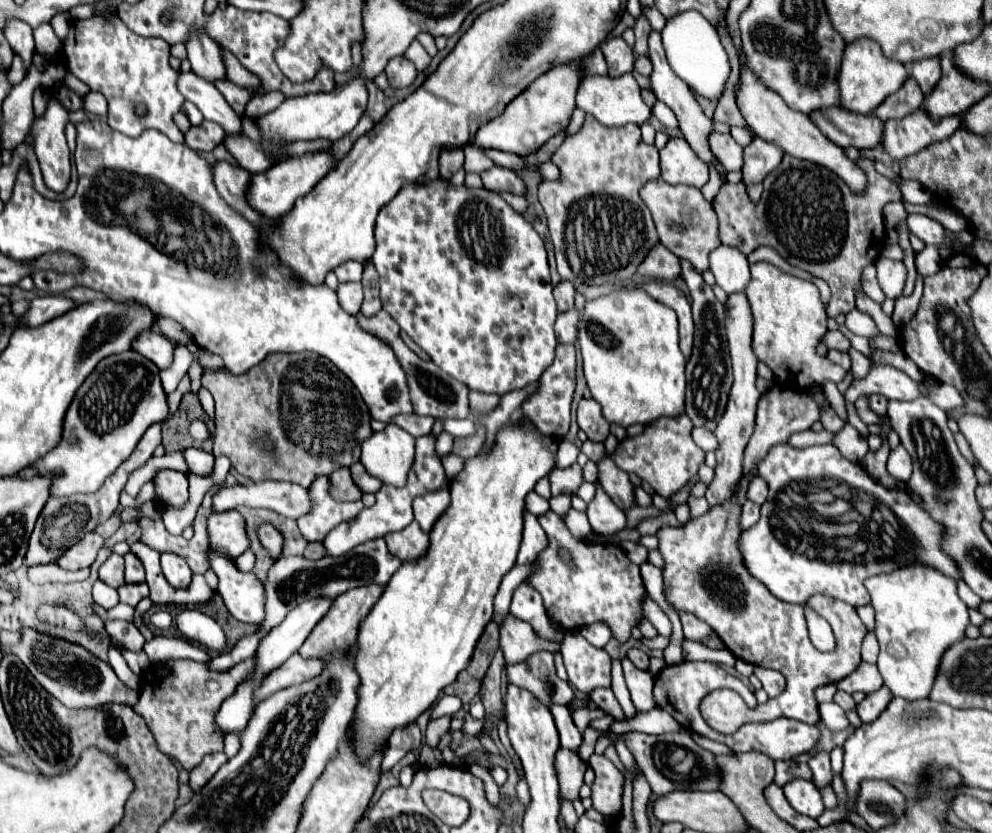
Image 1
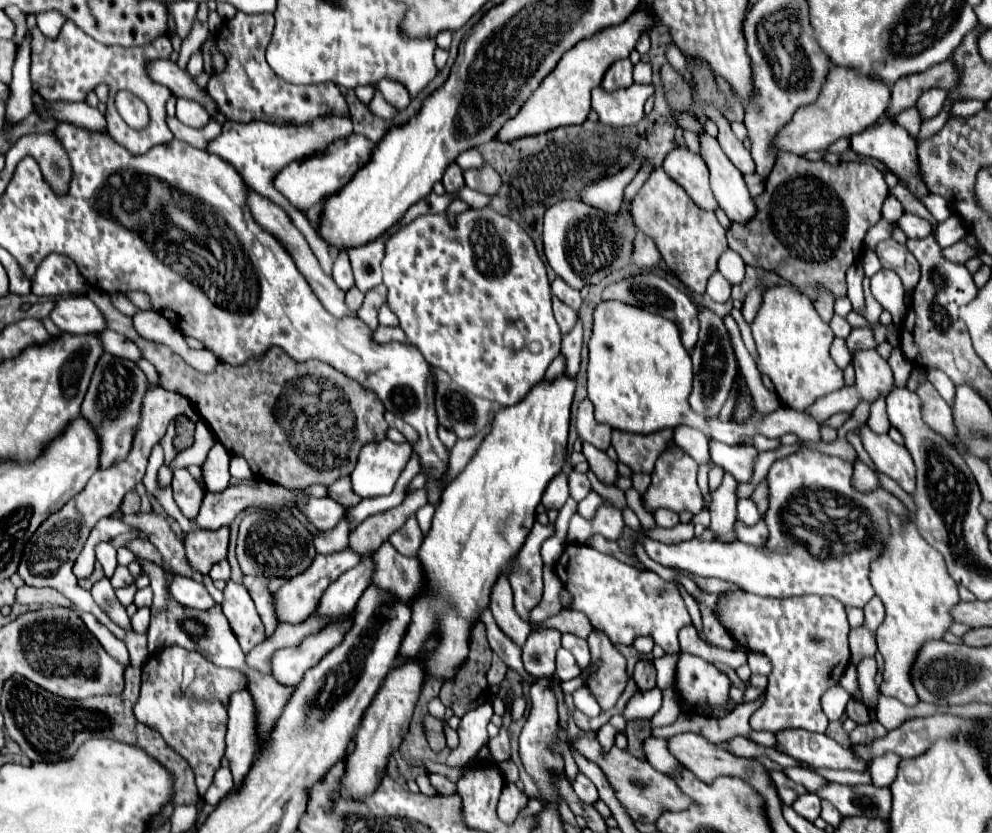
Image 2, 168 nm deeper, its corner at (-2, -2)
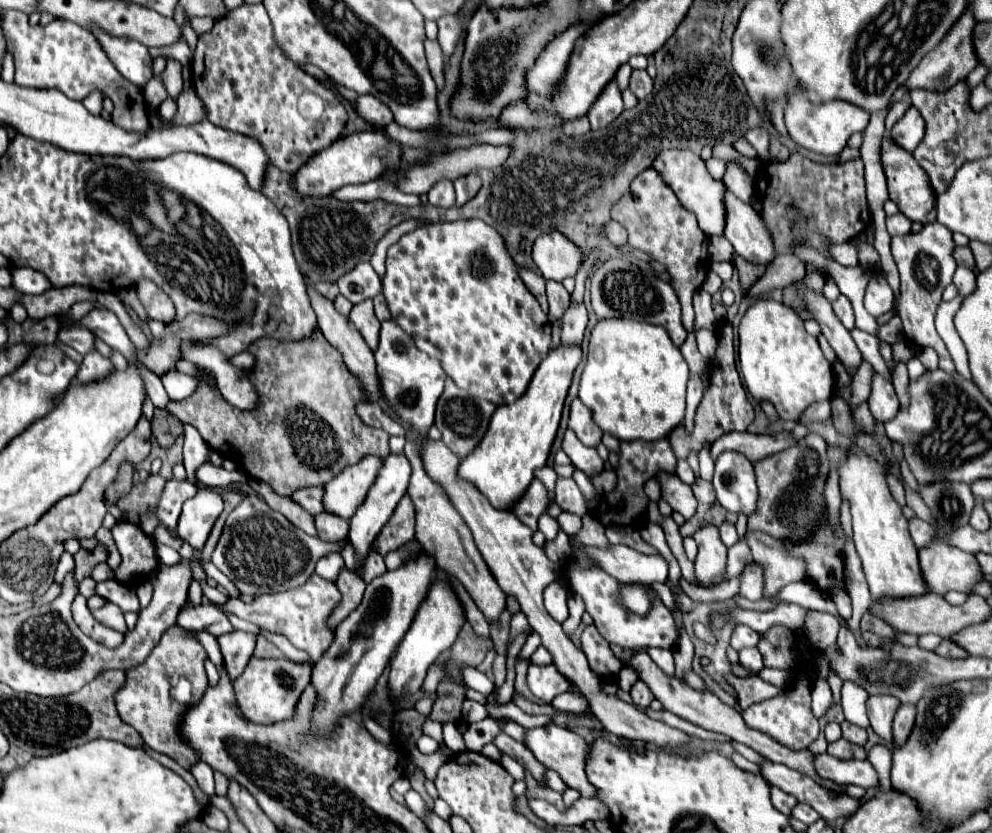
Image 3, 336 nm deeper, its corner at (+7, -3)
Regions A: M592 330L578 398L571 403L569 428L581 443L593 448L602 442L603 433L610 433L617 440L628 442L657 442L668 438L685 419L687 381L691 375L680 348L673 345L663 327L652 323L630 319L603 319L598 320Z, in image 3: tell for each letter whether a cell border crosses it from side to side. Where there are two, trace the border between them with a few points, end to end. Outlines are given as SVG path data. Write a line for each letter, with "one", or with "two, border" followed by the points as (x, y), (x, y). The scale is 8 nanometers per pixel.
A: two, border (578, 397), (591, 412), (592, 420), (604, 432)

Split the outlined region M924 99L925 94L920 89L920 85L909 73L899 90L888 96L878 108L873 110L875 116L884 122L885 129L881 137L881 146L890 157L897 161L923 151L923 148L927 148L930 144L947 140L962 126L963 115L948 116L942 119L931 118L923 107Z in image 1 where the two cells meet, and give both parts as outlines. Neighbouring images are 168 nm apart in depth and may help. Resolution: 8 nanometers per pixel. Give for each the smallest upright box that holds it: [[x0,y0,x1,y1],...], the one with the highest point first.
[[873,73,925,122],[881,107,963,161]]

